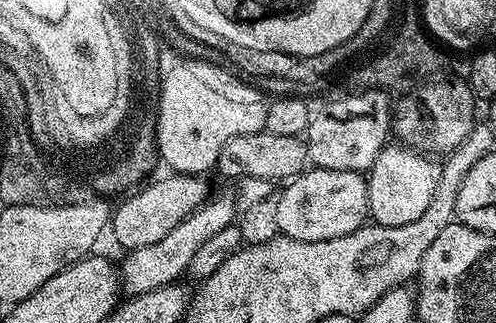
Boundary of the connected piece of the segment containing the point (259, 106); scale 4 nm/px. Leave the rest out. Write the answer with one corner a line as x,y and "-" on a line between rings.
193,59
183,62
175,69
167,68
161,78
157,156
175,174
206,175
209,169
217,166
220,151
228,139
265,130
268,101
253,84
218,65

